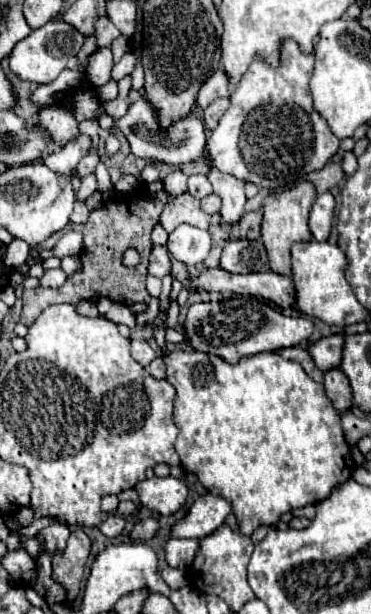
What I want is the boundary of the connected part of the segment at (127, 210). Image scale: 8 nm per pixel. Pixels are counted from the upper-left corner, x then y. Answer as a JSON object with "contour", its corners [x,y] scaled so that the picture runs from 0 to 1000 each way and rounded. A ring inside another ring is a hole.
{"contour":[[[420,295],[410,301],[377,305],[367,314],[345,321],[350,331],[329,331],[329,324],[296,324],[280,337],[243,347],[243,357],[210,373],[226,379],[226,412],[221,412],[221,441],[183,451],[178,464],[162,471],[65,471],[59,480],[59,513],[54,526],[81,533],[97,516],[129,500],[156,493],[210,493],[210,490],[259,490],[270,484],[296,484],[302,490],[356,497],[361,490],[388,490],[399,507],[372,513],[377,526],[410,526],[431,513],[431,490],[394,474],[394,448],[399,448],[399,415],[410,409],[404,379],[431,357],[442,334],[453,331],[453,318],[437,308],[437,298]],[[388,311],[410,311],[415,324],[394,324]],[[345,406],[367,406],[377,412],[377,428],[367,435],[340,435],[329,428],[334,412]]]}

